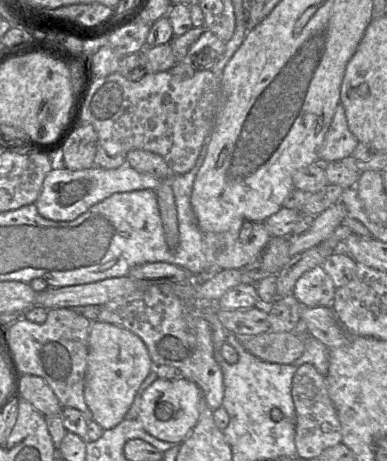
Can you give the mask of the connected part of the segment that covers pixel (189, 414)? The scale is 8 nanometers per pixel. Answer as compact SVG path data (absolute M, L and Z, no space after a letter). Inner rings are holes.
M156 379L142 394L138 419L152 436L170 443L182 443L199 419L201 390L193 381L179 379Z

